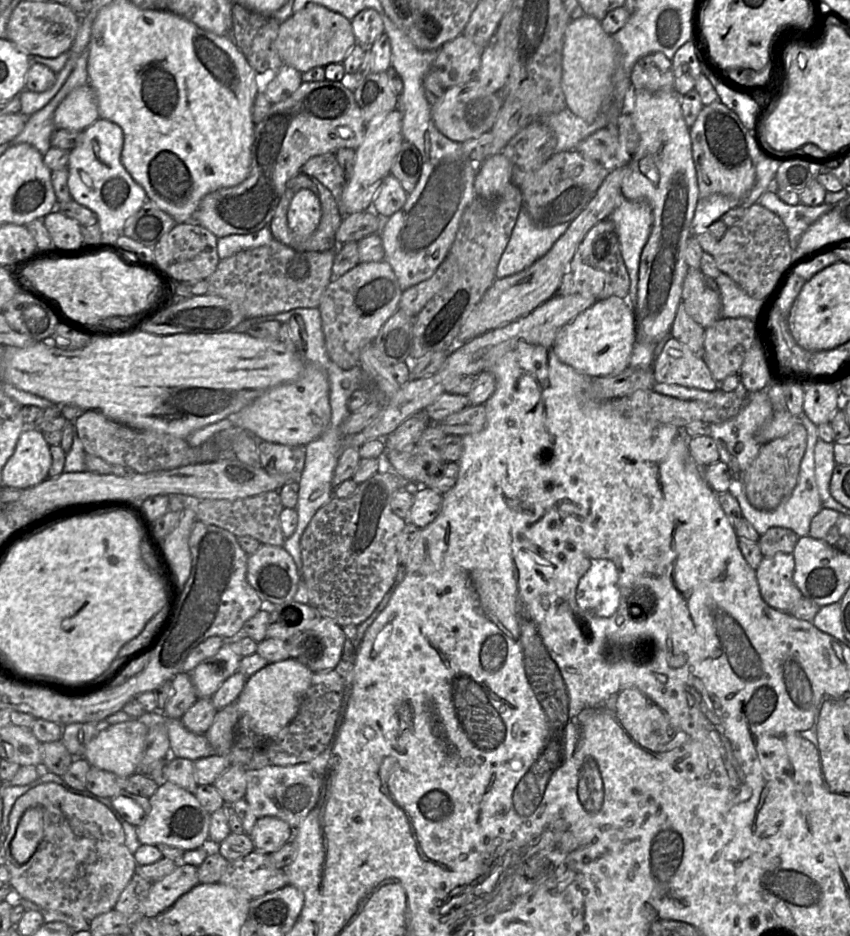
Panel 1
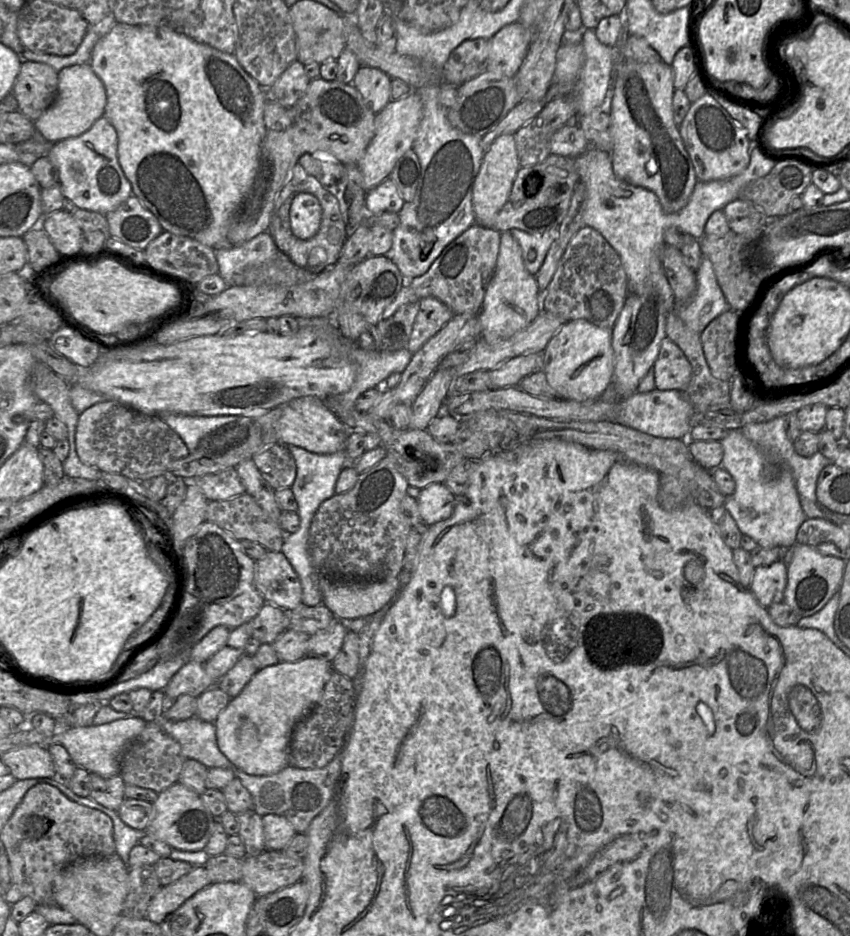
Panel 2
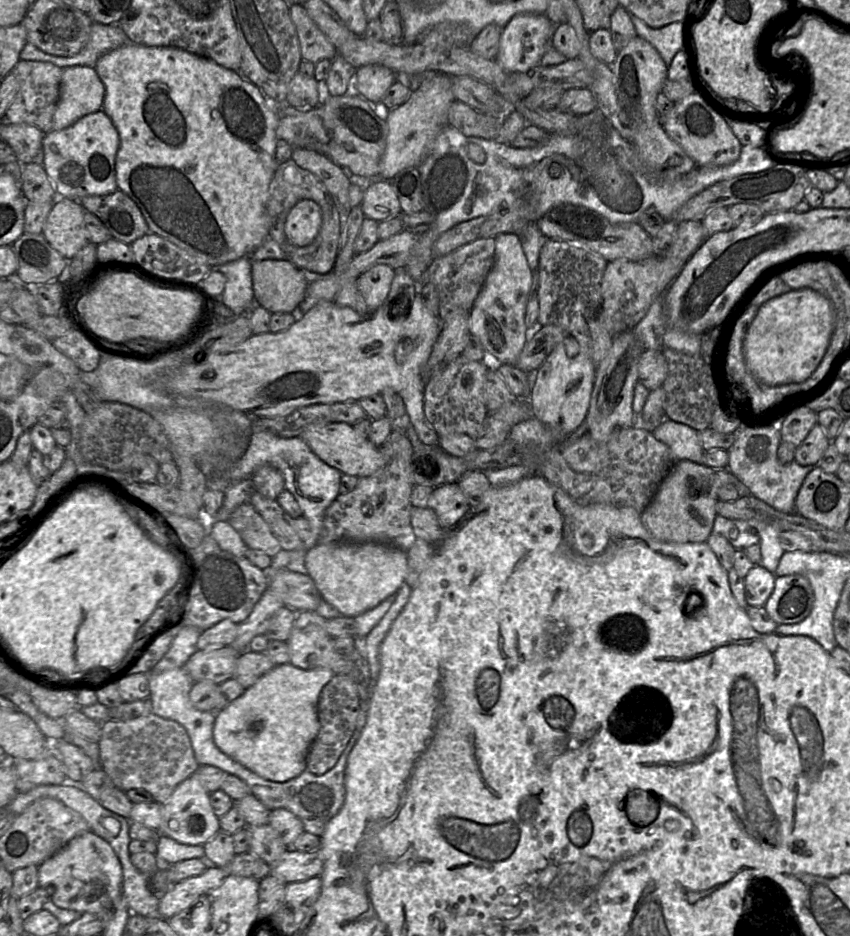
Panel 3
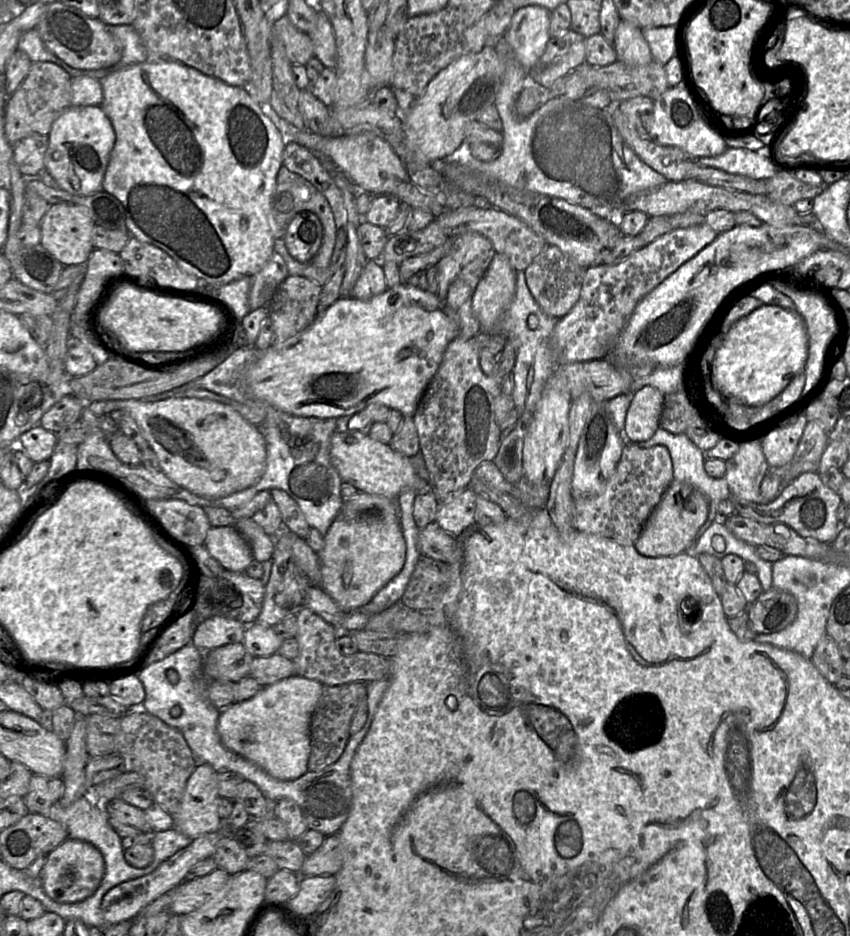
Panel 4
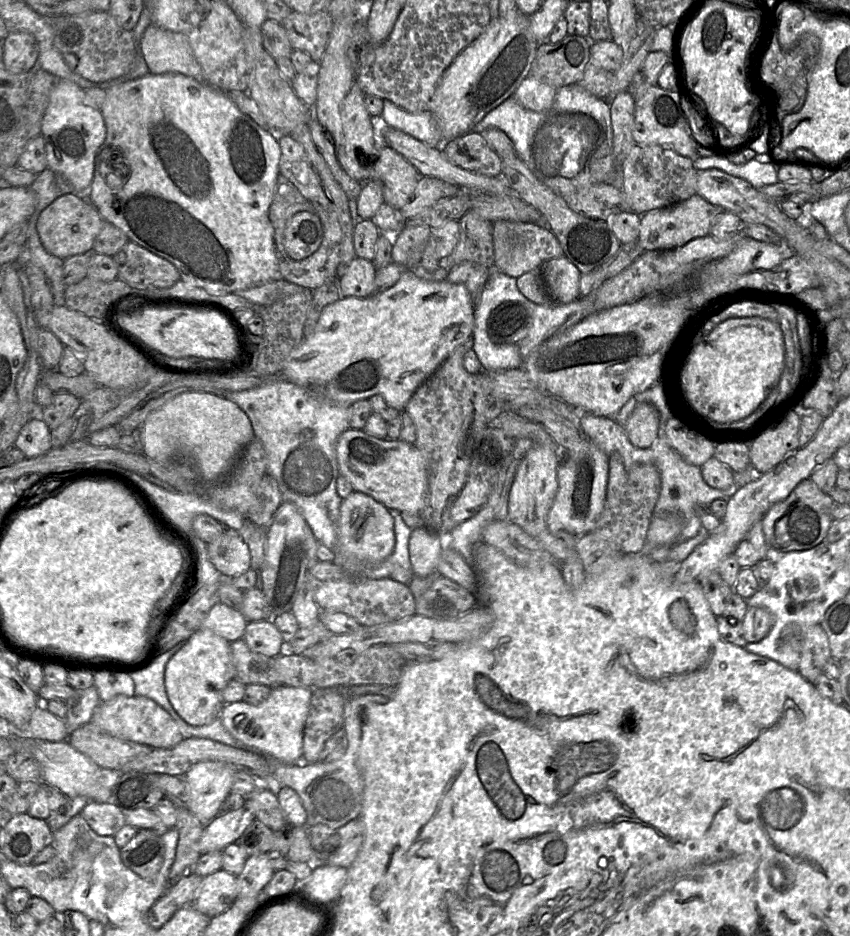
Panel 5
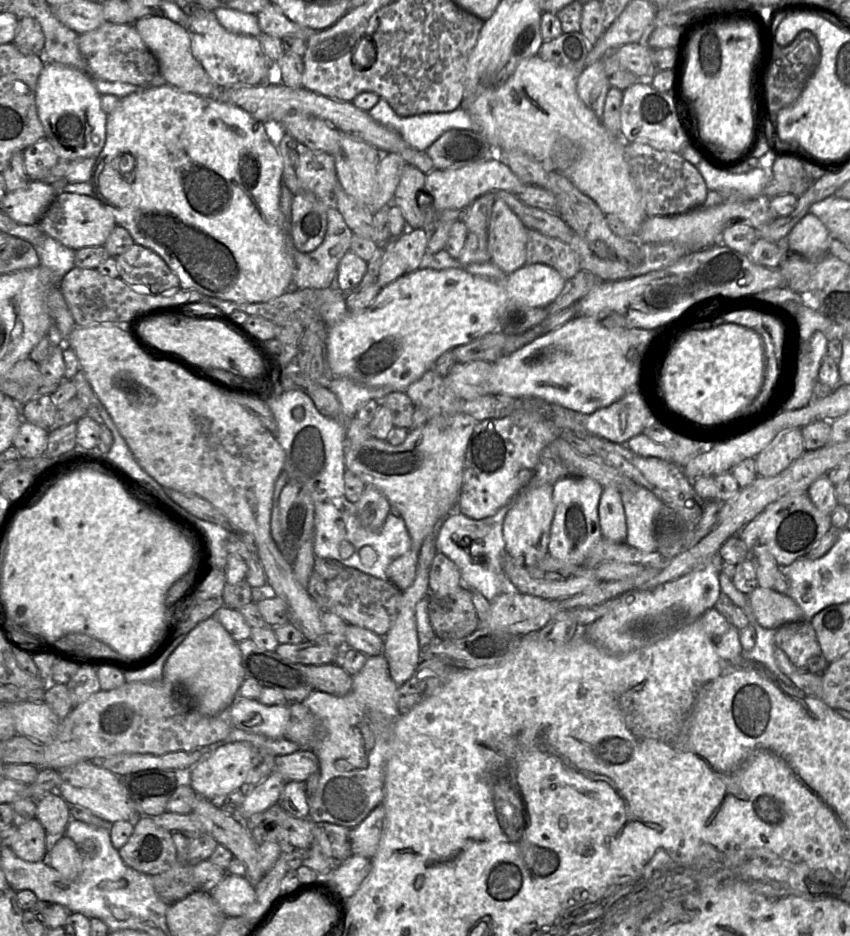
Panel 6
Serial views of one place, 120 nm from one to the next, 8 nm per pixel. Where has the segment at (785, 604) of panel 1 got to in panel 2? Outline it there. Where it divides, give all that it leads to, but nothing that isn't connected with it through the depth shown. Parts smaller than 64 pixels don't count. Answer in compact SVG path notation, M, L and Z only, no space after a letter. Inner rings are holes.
M782 560L755 567L749 589L765 608L782 603L787 585L787 569L788 564Z

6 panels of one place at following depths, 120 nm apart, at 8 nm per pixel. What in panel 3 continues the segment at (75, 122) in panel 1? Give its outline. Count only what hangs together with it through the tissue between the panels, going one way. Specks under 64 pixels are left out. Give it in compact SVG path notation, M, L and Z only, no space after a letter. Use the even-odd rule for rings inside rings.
M92 67L62 69L60 99L54 113L52 130L73 125L85 115L102 109L105 87Z

